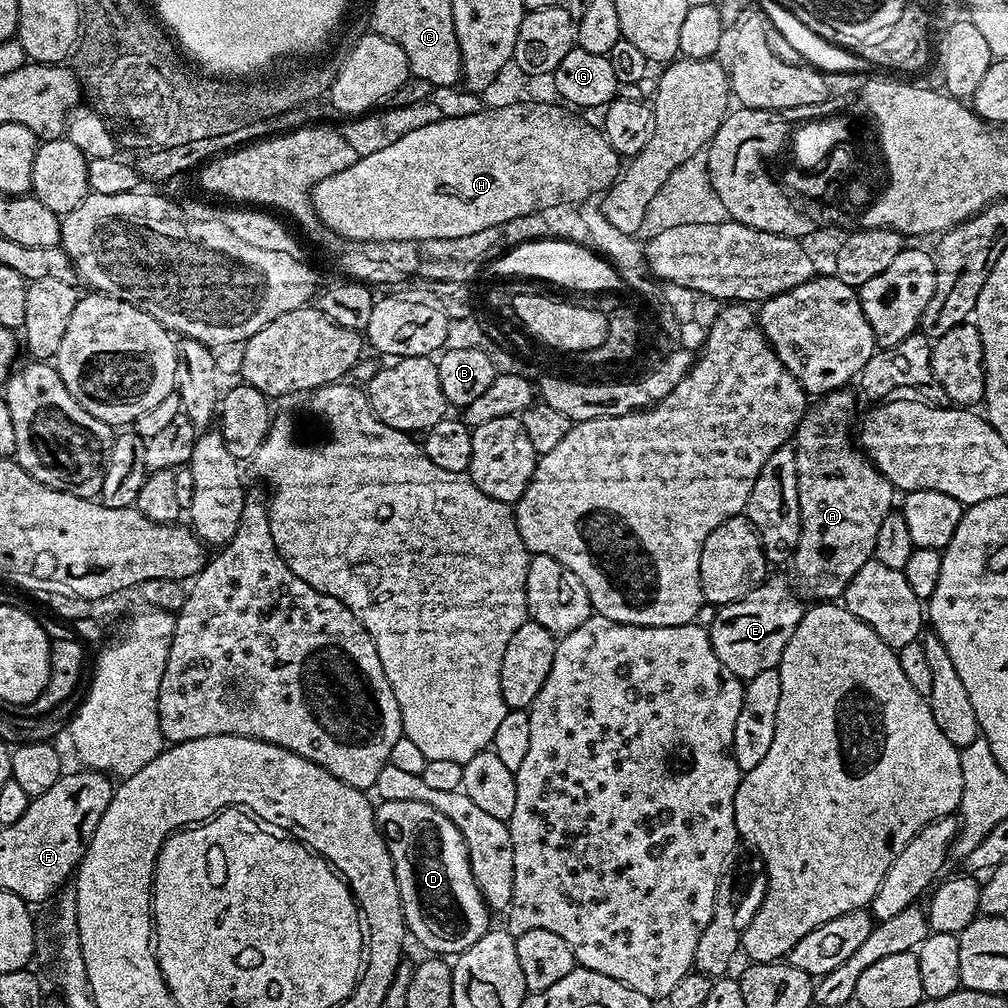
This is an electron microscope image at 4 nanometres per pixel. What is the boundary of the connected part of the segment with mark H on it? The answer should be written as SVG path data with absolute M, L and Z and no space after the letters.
M529 102L528 107L505 106L502 109L485 107L483 112L466 114L458 118L449 116L436 122L430 122L430 126L422 126L418 130L410 130L410 134L402 134L394 142L382 145L381 148L373 148L372 151L363 153L346 170L318 182L312 189L312 206L315 208L320 221L330 232L345 240L356 240L355 242L390 242L391 240L411 240L419 242L430 238L462 238L462 234L474 234L477 230L487 228L500 228L510 222L512 218L522 218L523 215L541 212L544 208L557 208L560 204L569 206L579 205L579 200L587 196L599 197L607 193L612 185L616 183L622 172L622 157L616 153L614 146L604 136L599 127L596 128L587 119L583 121L573 120L552 103L543 107L538 102Z

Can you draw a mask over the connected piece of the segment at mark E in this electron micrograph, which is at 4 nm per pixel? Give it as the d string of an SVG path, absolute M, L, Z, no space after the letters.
M771 575L742 599L721 605L709 623L709 636L714 652L724 668L747 682L765 670L777 669L786 642L790 640L804 613L803 601L797 591L782 576Z

